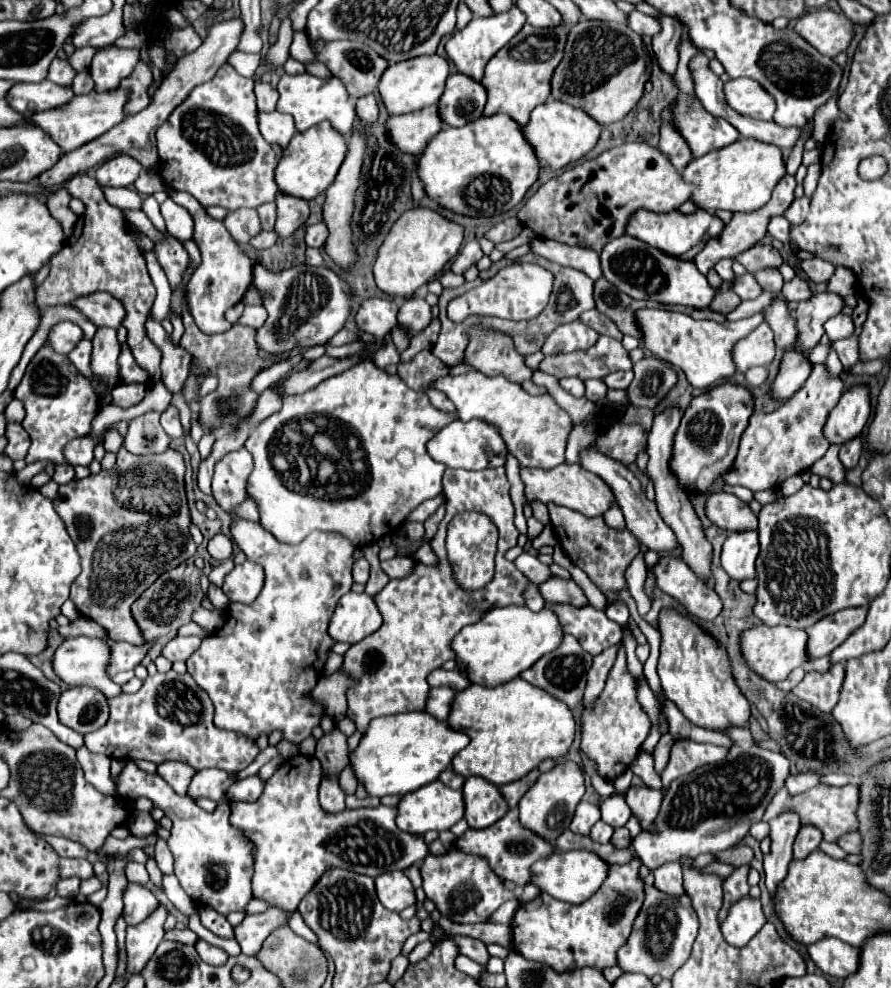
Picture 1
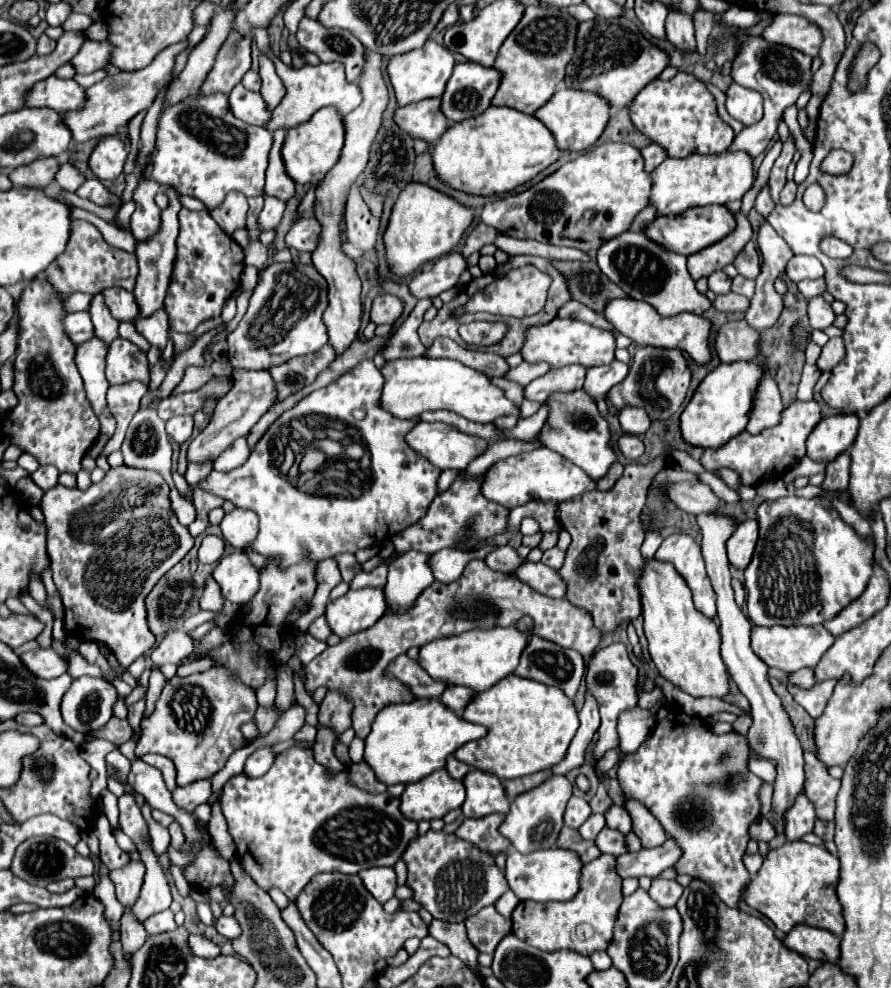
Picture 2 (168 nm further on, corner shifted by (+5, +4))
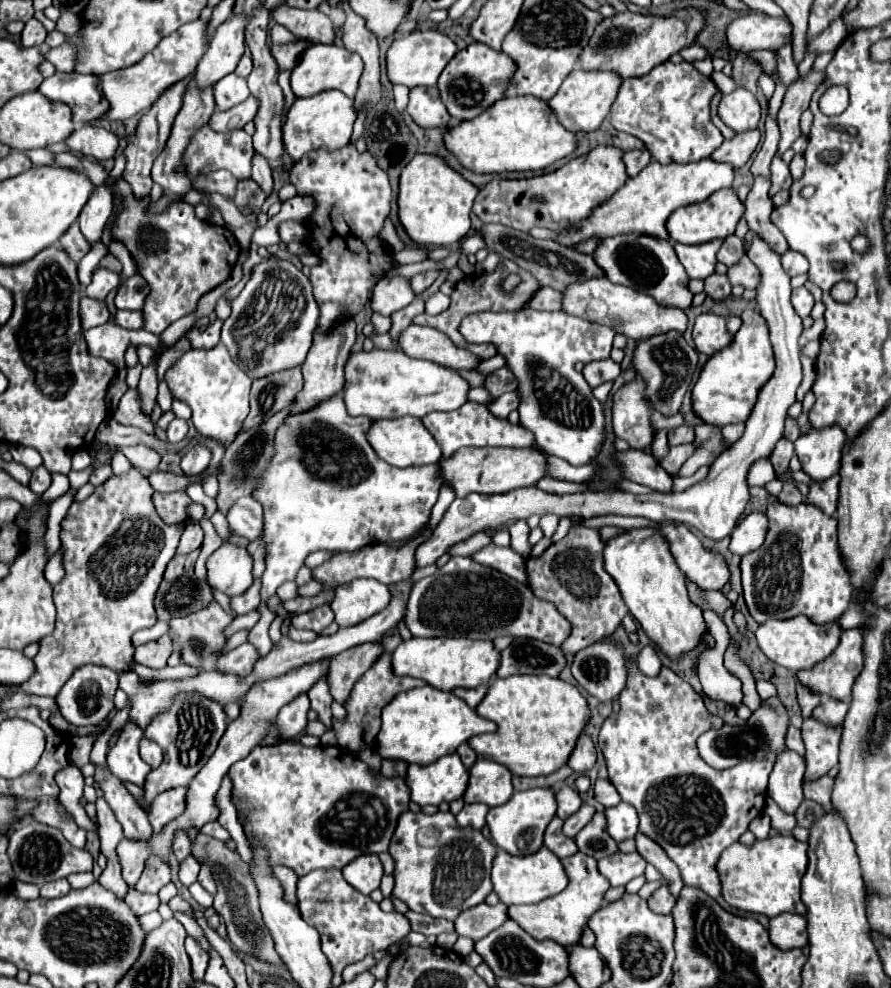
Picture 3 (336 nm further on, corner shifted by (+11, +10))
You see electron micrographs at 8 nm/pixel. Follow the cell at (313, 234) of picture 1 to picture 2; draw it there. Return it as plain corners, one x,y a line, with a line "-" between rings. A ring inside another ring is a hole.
302,217
294,223
294,227
286,235
286,245
294,247
298,251
314,251
318,245
320,235
320,223
316,223
314,217

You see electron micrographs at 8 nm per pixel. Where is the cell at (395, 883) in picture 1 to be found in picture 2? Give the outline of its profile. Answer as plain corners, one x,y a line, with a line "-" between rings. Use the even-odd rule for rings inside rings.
376,867
364,869
358,873
366,885
366,889
378,899
378,903
386,903
394,897
396,891
396,873
392,867

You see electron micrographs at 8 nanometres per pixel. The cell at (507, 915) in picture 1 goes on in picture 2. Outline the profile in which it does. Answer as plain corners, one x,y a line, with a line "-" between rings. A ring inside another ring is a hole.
494,905
484,907
474,917
466,919
468,939
480,953
494,953
494,947
510,931
510,921
506,921

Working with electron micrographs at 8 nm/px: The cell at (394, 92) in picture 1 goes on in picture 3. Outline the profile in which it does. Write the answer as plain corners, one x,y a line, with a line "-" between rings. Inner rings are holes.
428,29
428,31
412,31
410,35
406,37
398,37
394,39
394,43
390,45
388,49
388,55
386,55
386,61
388,61
388,77
392,83
402,83
406,87
418,87
418,85
424,85
424,87
432,87
438,83
438,77
440,73
444,71
446,63
456,55
458,47
456,43
436,31
436,29

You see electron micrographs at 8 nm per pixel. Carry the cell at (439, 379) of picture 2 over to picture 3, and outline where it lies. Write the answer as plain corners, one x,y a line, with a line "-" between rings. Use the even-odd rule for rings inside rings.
358,351
350,353
344,365
344,403
352,417
424,417
430,411
454,411
466,403
470,385
458,373
424,359
408,357
402,351

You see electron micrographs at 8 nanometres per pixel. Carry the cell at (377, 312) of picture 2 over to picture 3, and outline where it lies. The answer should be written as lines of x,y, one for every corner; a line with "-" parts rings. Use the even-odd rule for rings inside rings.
394,275
378,281
378,285
372,289
370,305
382,315
392,315
394,311
400,311
406,305
410,305
414,297
416,295
410,289
410,279

